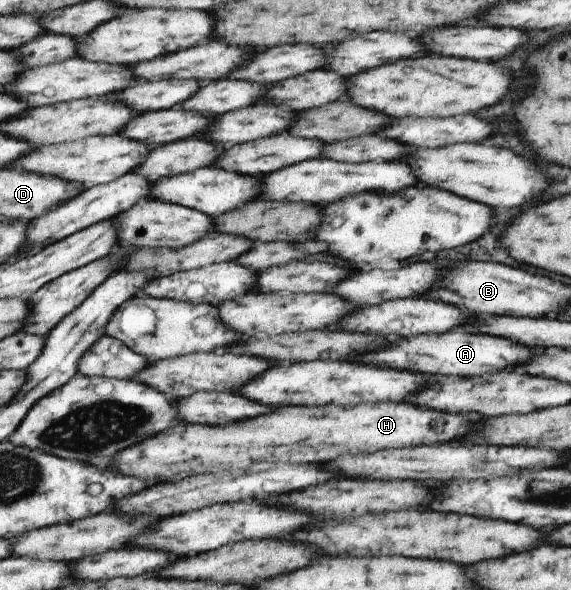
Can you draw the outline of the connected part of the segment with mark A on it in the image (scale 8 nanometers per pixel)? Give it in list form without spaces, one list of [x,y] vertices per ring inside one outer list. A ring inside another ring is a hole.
[[[451,330],[445,334],[419,334],[415,338],[397,338],[393,346],[379,352],[359,356],[359,360],[377,366],[391,366],[401,370],[415,370],[421,374],[443,374],[443,376],[477,376],[493,374],[505,368],[515,368],[529,362],[533,350],[509,342],[507,338],[493,338],[487,334],[467,334],[465,330]]]

